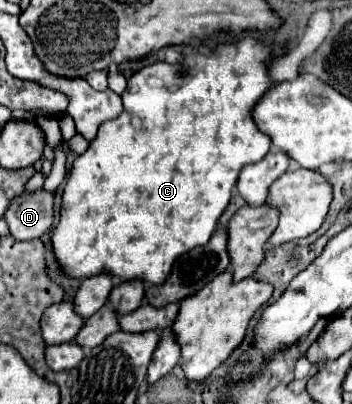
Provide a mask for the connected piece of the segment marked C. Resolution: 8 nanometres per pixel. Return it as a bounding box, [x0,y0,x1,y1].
[52,38,286,284]

